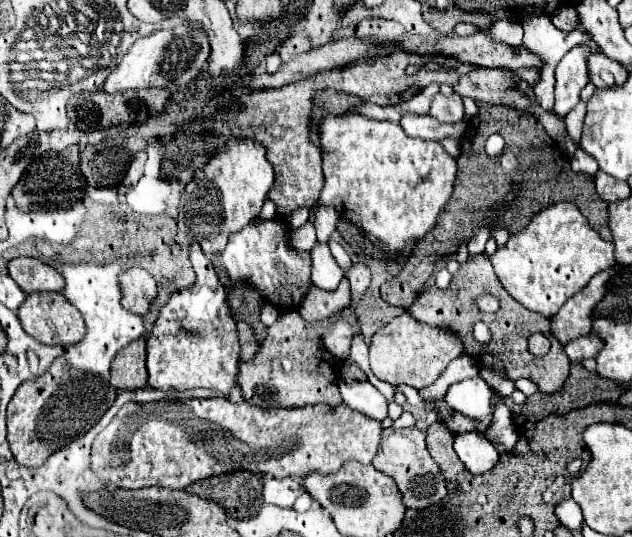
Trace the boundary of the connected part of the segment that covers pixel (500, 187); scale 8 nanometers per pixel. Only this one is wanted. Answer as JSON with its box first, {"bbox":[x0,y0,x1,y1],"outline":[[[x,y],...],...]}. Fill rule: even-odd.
{"bbox":[382,103,612,309],"outline":[[[478,103],[478,115],[468,121],[468,129],[464,131],[464,137],[460,139],[460,157],[458,157],[458,175],[454,181],[454,191],[444,209],[440,211],[440,217],[434,225],[434,229],[414,247],[410,259],[406,261],[404,269],[398,277],[386,281],[382,285],[382,297],[388,305],[396,305],[402,309],[408,309],[412,301],[418,297],[424,283],[432,277],[434,265],[442,257],[450,257],[458,251],[462,241],[470,241],[470,237],[480,229],[484,215],[488,213],[490,205],[504,199],[504,195],[512,189],[512,183],[520,183],[522,191],[496,221],[496,225],[502,225],[510,229],[510,233],[520,233],[530,219],[544,207],[560,201],[570,201],[580,207],[584,217],[590,221],[590,225],[600,233],[604,241],[612,241],[612,233],[608,229],[608,205],[598,197],[594,189],[594,179],[582,173],[570,171],[570,161],[560,153],[556,145],[552,145],[550,135],[544,131],[544,127],[530,115],[520,113],[512,107],[502,105],[488,105]],[[498,133],[504,137],[506,145],[502,149],[500,157],[490,157],[484,151],[484,143],[488,135]],[[502,157],[516,157],[518,165],[512,171],[506,171],[510,167],[504,167]]]}

